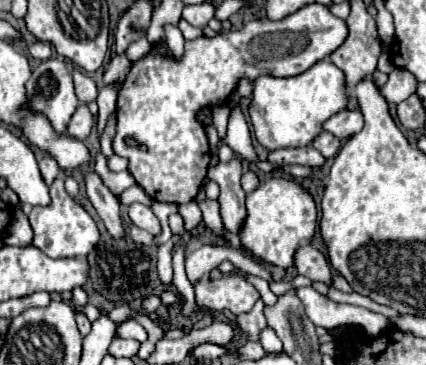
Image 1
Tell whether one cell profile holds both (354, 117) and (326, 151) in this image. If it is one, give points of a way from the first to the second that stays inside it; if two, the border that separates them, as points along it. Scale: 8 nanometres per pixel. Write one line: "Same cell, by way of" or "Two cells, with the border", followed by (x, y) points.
Two cells, with the border (323, 131), (330, 132), (330, 134), (333, 134), (334, 136), (336, 136), (336, 138), (339, 138), (339, 141), (341, 142)

